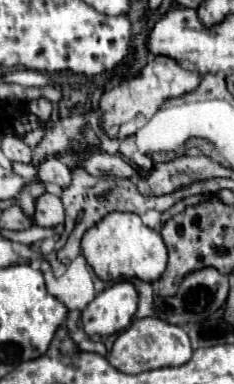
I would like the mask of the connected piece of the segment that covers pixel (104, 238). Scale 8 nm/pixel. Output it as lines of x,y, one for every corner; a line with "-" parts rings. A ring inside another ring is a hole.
113,212
91,226
81,240
81,254
93,266
95,274
105,282
117,282
123,278
141,278
155,282
167,266
167,248
159,232
147,228
137,214

